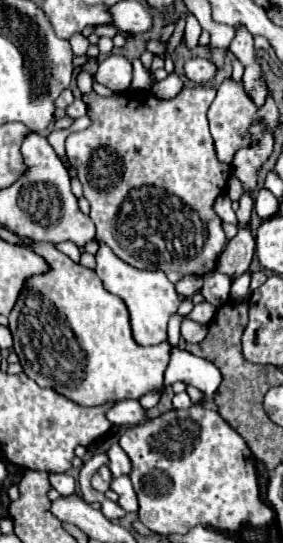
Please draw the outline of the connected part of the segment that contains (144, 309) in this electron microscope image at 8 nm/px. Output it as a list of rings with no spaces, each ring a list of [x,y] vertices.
[[[100,243],[100,249],[96,253],[96,275],[102,279],[104,287],[110,293],[116,293],[124,299],[130,313],[132,335],[138,345],[158,345],[160,341],[168,339],[166,325],[170,317],[176,313],[180,301],[174,291],[174,285],[162,271],[140,271],[136,267],[130,267],[120,257],[116,257],[106,243]]]

